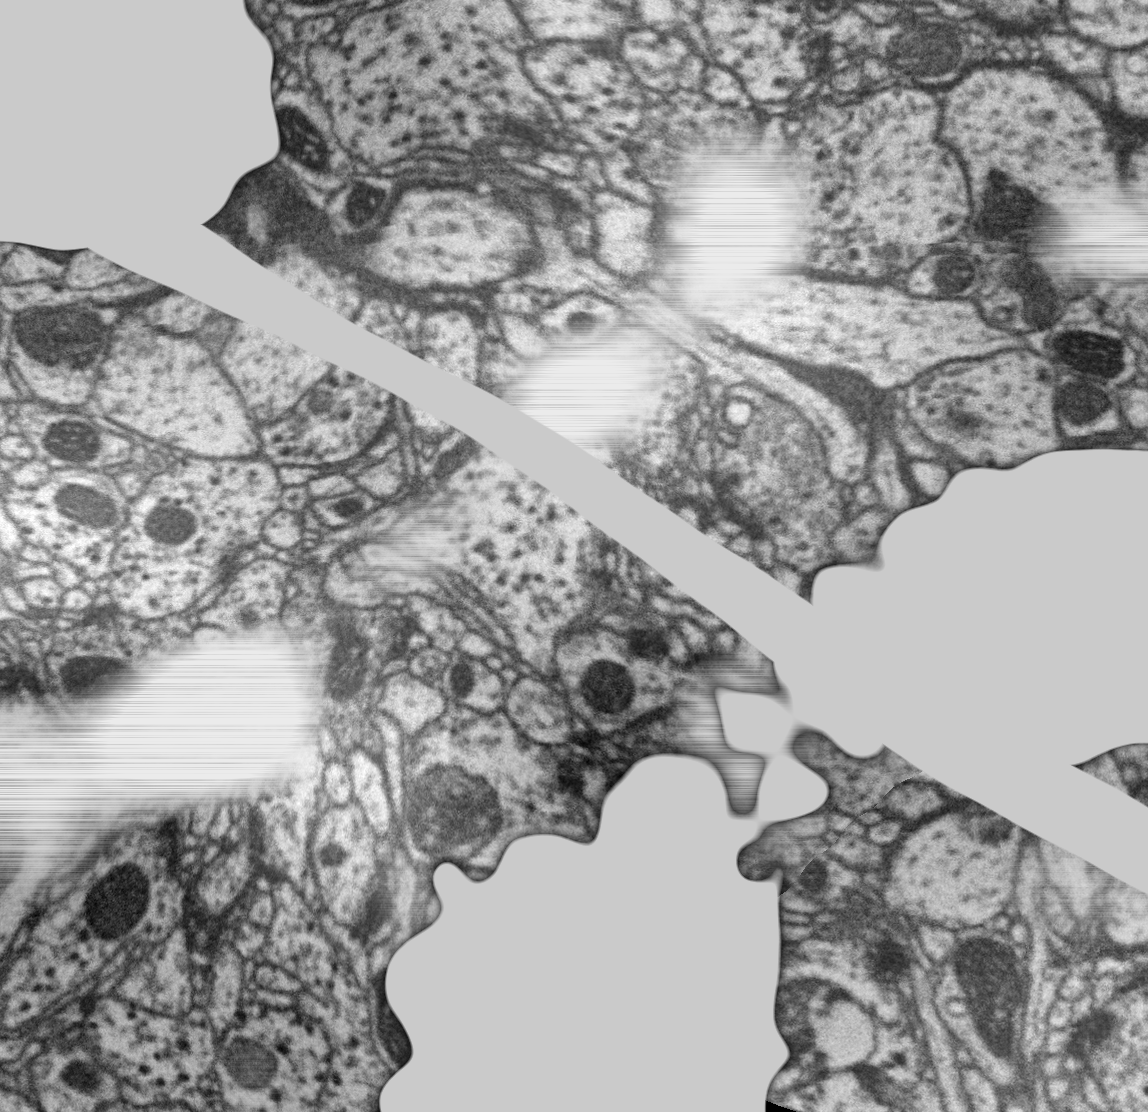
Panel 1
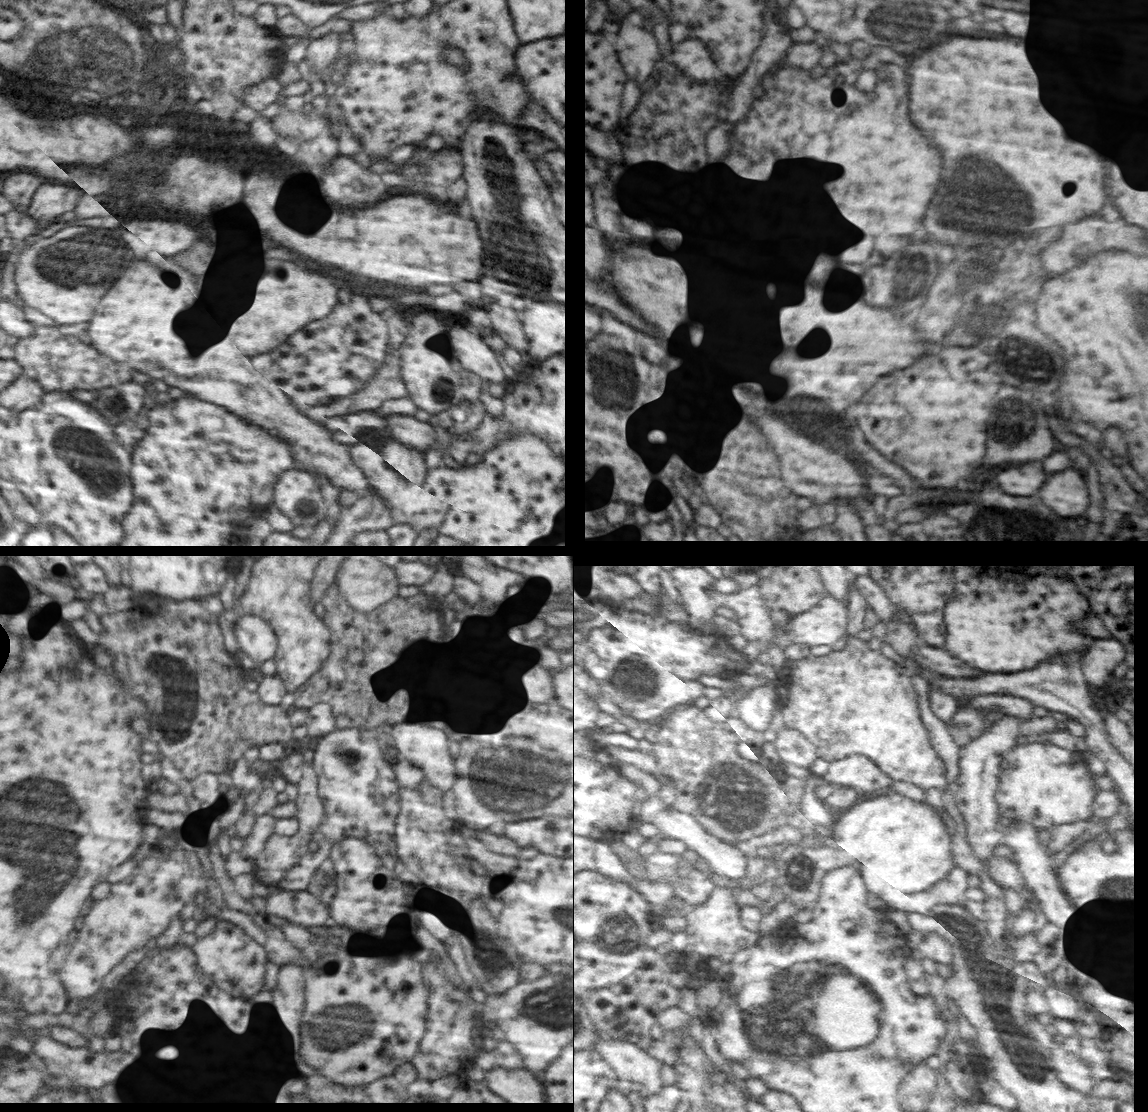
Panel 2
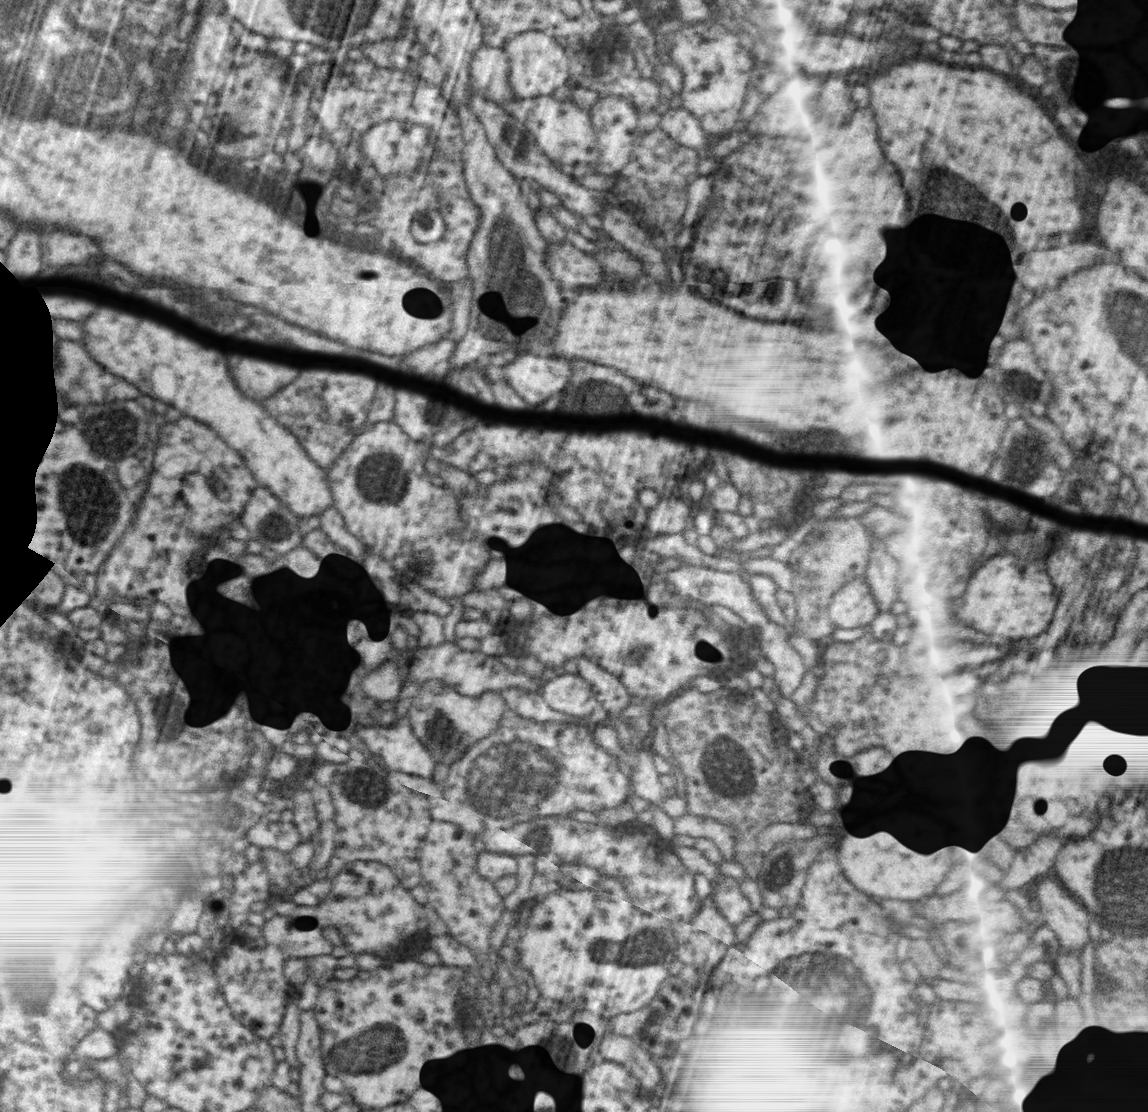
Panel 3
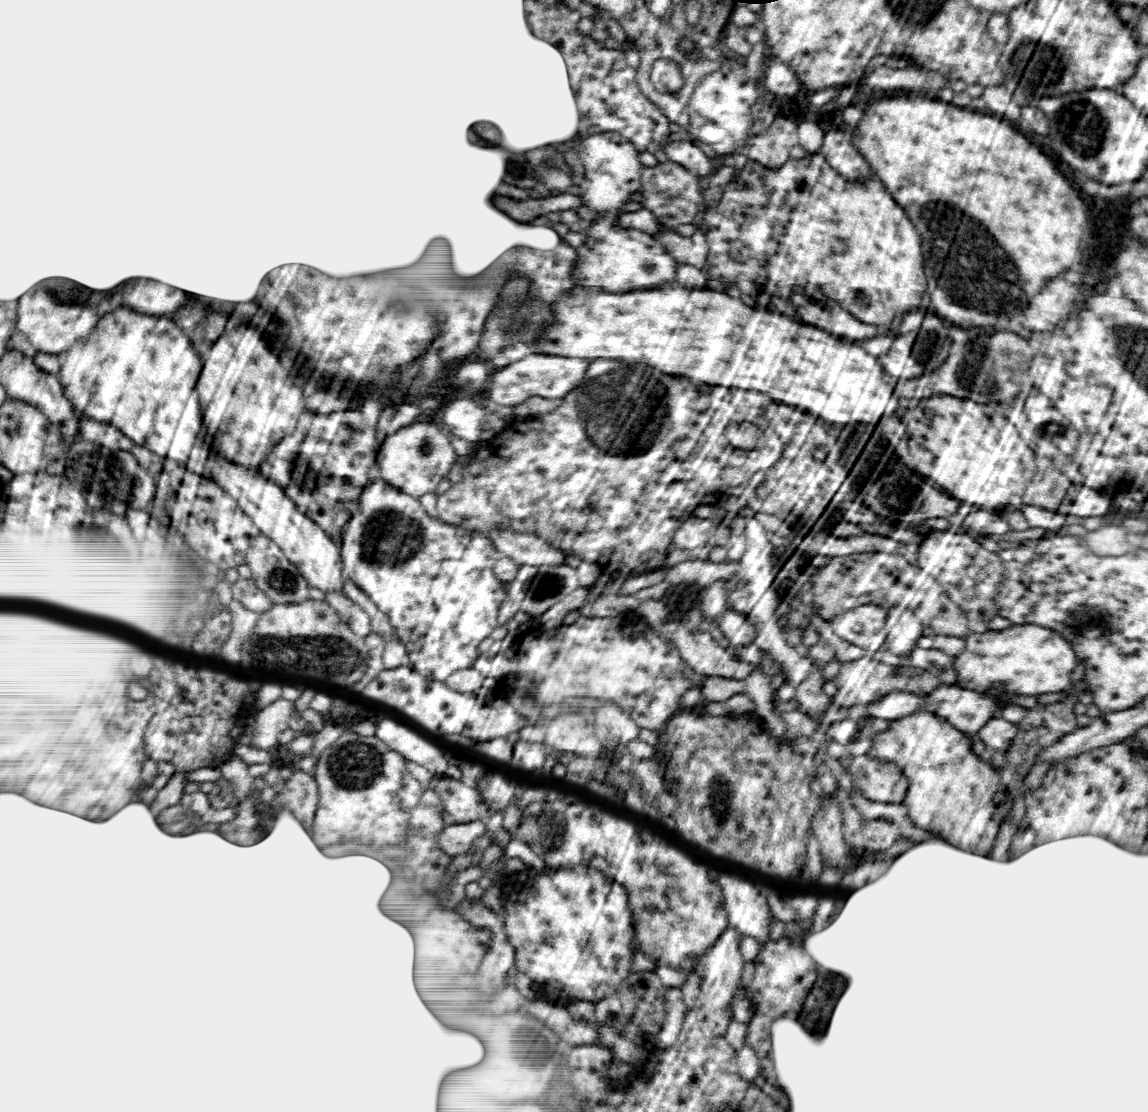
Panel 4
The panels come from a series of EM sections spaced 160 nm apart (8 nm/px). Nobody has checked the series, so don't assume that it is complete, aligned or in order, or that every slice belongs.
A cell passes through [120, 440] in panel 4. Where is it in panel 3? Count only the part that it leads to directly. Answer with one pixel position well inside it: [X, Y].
[75, 379]

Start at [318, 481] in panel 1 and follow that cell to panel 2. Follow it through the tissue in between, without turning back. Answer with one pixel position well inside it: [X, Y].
[421, 498]

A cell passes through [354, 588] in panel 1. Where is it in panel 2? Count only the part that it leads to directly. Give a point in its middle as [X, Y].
[367, 584]

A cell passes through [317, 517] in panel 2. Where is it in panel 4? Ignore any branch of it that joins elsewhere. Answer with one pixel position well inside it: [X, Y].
[272, 572]

